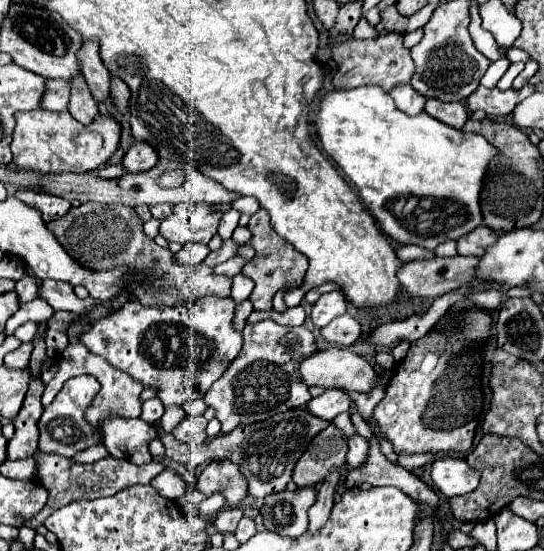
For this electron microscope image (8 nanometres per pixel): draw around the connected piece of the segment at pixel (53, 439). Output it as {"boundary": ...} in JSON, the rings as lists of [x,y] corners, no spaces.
{"boundary":[[[89,375],[73,377],[65,383],[65,387],[57,393],[53,403],[47,405],[45,413],[41,415],[41,423],[39,423],[39,431],[41,431],[39,449],[41,451],[63,455],[63,457],[73,457],[77,451],[99,445],[103,441],[103,435],[85,419],[85,411],[91,407],[95,393],[99,389],[101,389],[99,381],[95,377],[89,377]]]}

